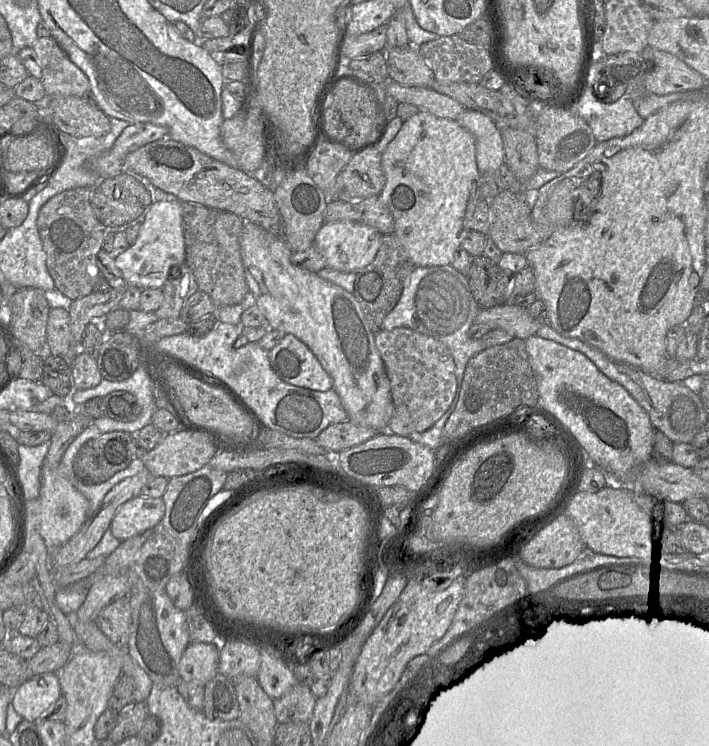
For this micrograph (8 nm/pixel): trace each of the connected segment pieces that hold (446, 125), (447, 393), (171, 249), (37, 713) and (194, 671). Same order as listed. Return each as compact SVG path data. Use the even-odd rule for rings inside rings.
M419 111L403 122L403 125L395 138L388 144L381 159L382 169L386 178L386 183L379 194L382 203L391 212L394 222L394 234L401 242L410 260L416 267L443 266L450 265L454 259L454 253L461 247L462 241L472 230L472 217L477 203L480 201L479 178L480 172L476 162L476 141L473 134L461 126L455 119L440 118L429 112Z
M407 327L375 333L375 344L390 381L394 414L388 432L402 437L431 428L449 409L456 392L455 363L449 350L432 337Z
M154 201L140 219L136 241L120 255L115 264L129 286L143 289L162 289L170 277L170 269L186 262L185 239L182 228L182 202Z
M43 673L15 688L11 703L24 720L36 722L61 695L57 673Z
M189 643L180 659L180 679L204 686L218 674L219 649L213 643Z

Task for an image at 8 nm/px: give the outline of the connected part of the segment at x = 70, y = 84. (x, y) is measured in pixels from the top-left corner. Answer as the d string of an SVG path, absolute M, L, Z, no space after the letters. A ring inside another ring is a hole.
M52 37L38 38L33 45L42 69L41 82L49 97L90 94L89 80Z

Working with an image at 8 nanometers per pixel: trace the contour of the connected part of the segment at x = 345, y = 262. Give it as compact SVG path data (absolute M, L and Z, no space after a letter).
M337 221L324 223L316 234L314 245L326 259L327 267L340 272L357 273L369 265L381 246L382 234L365 224Z

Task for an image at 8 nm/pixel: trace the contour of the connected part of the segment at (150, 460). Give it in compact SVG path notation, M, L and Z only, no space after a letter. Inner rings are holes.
M179 429L165 434L142 461L153 477L170 479L201 469L216 453L206 435Z

